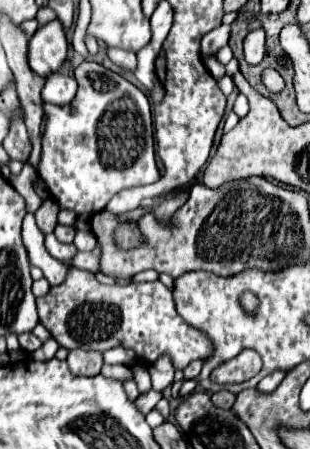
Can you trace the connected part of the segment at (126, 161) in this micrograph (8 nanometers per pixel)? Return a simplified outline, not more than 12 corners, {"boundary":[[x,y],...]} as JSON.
{"boundary":[[82,61],[44,103],[38,175],[56,203],[156,183],[148,97]]}

